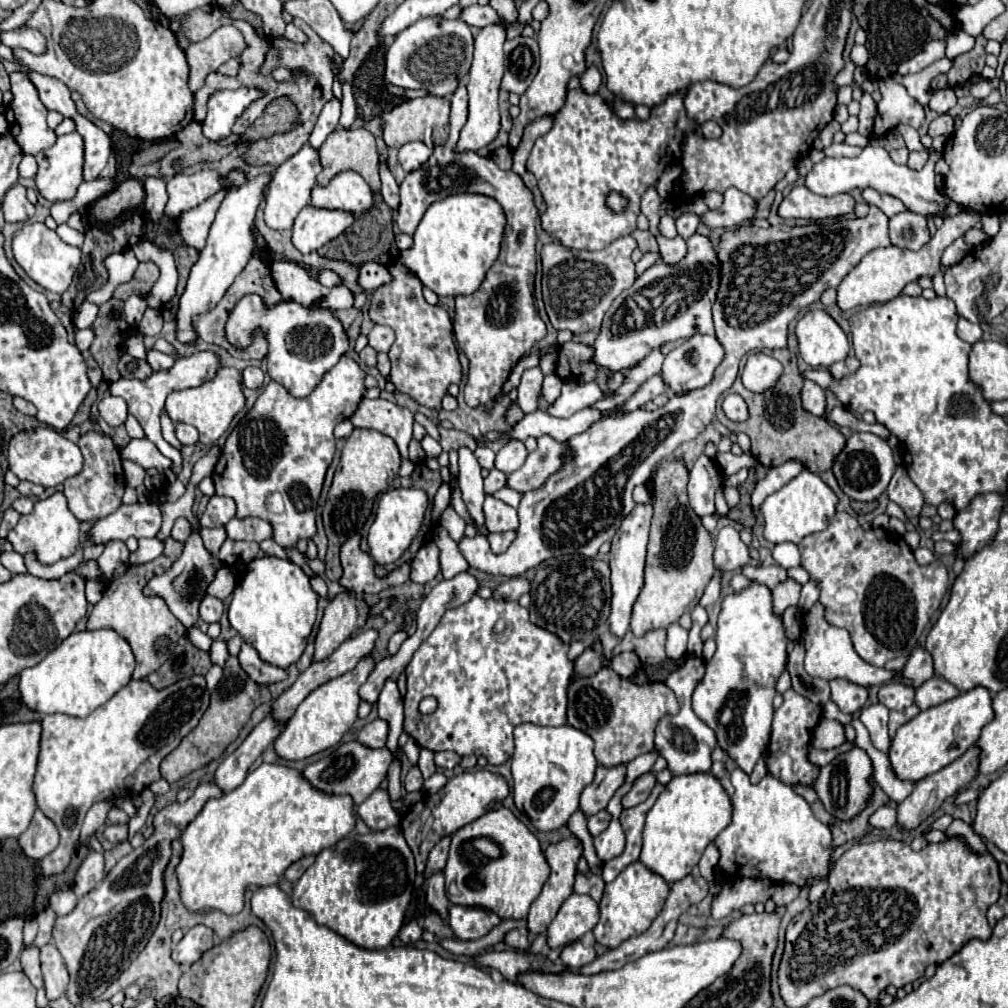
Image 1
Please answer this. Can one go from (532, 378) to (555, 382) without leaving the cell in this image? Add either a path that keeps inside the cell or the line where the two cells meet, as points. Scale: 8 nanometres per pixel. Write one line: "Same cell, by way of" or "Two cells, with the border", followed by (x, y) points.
Two cells, with the border (542, 405), (540, 402), (540, 394), (542, 384), (544, 381), (544, 376)

